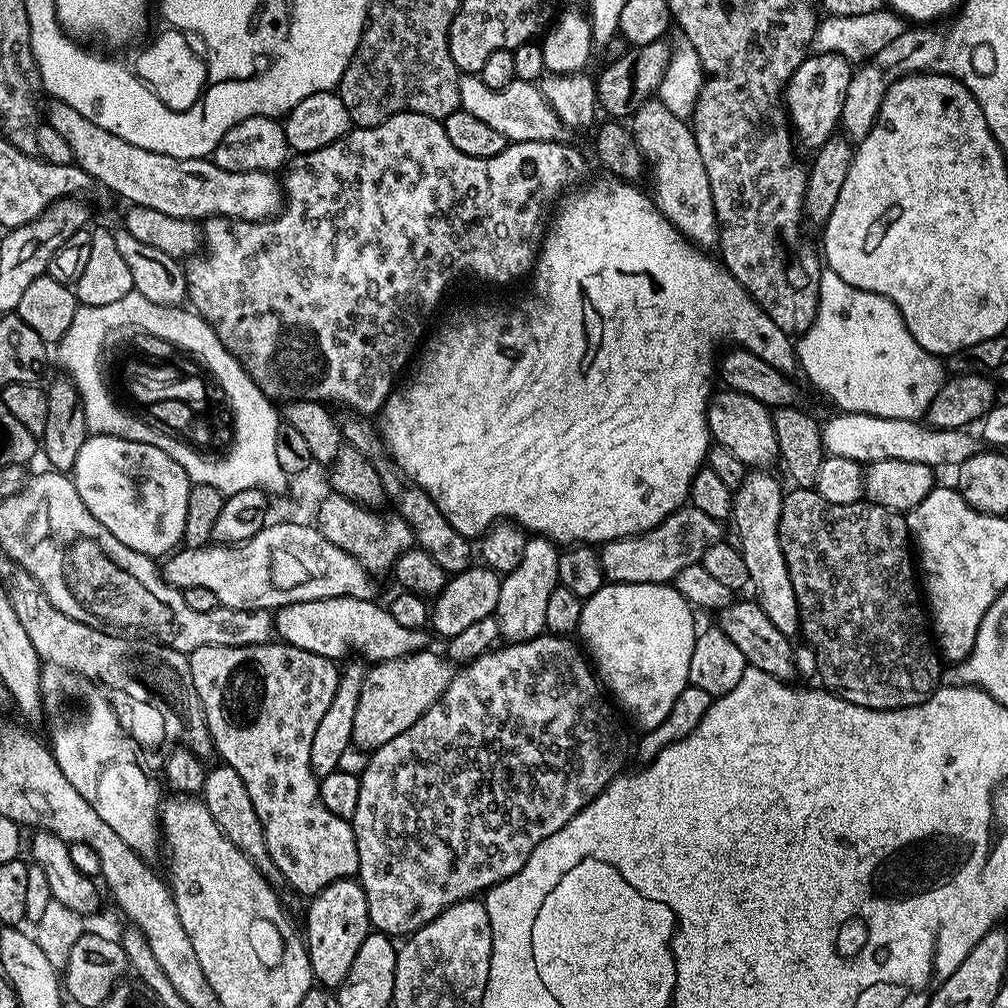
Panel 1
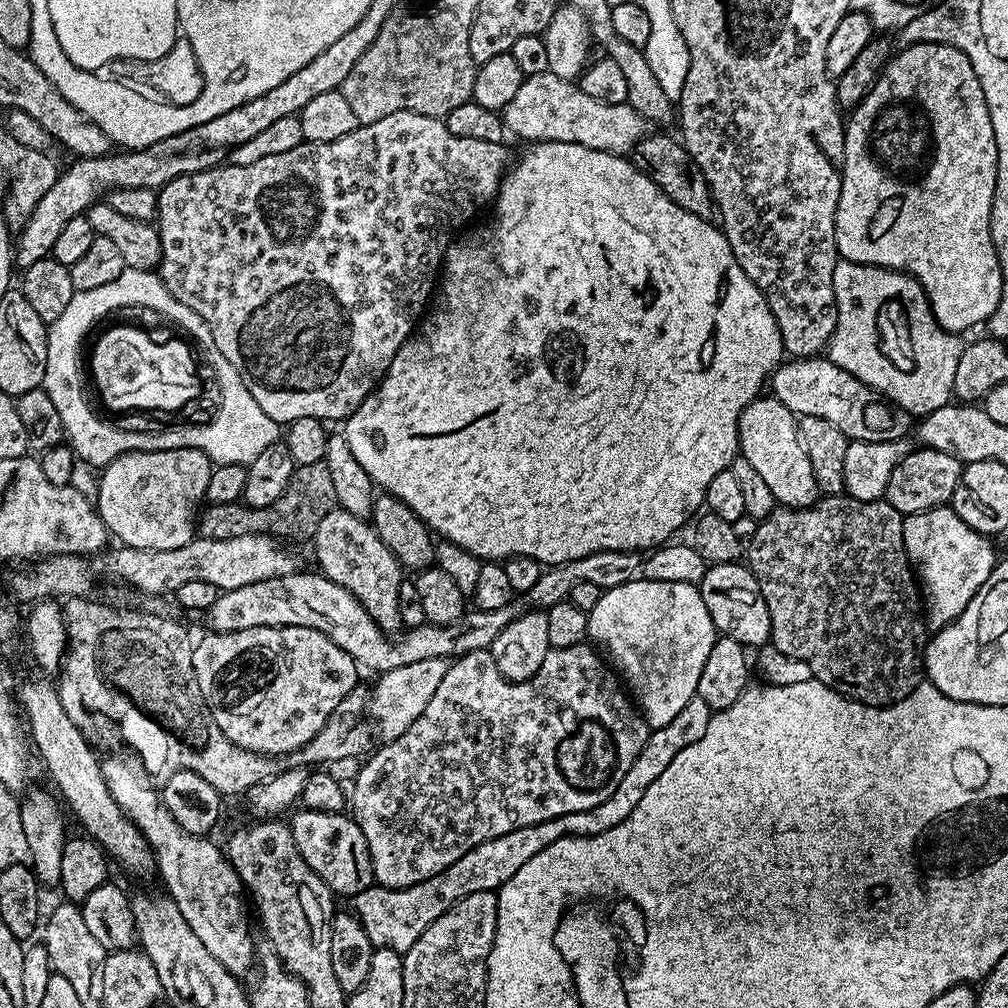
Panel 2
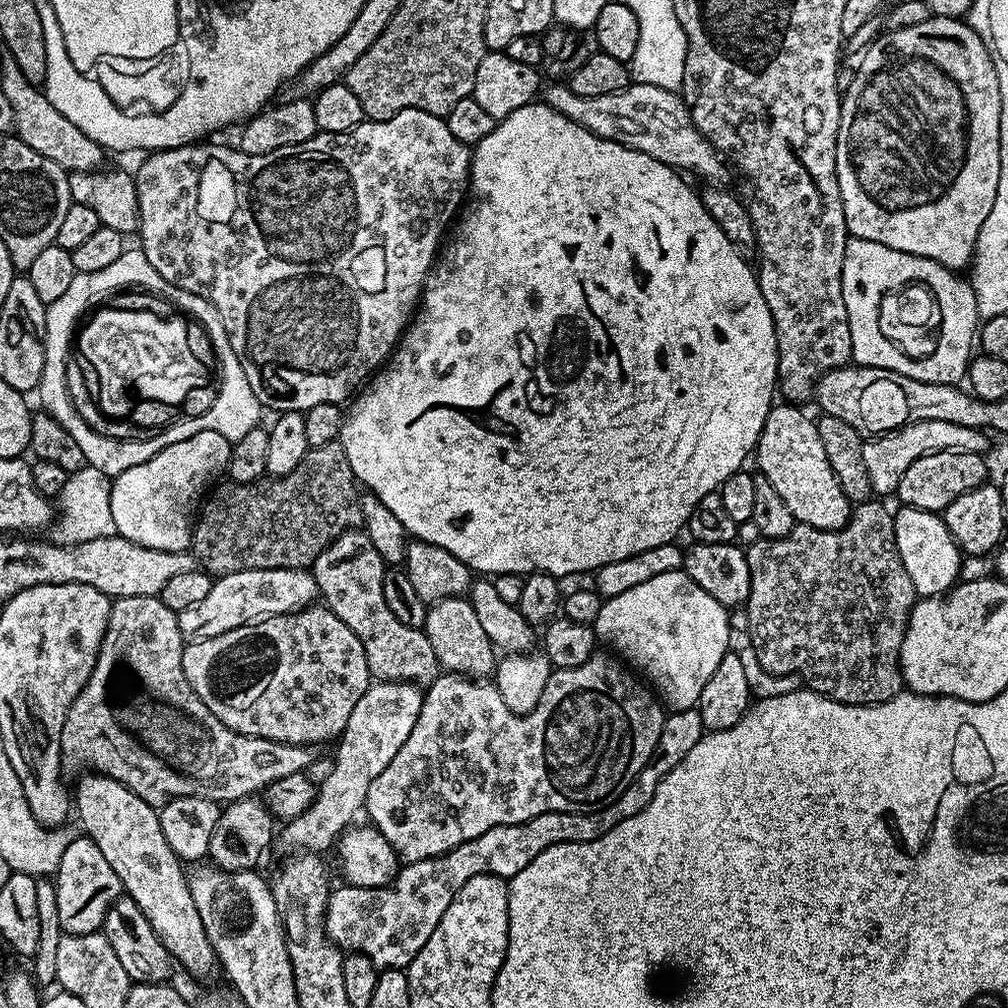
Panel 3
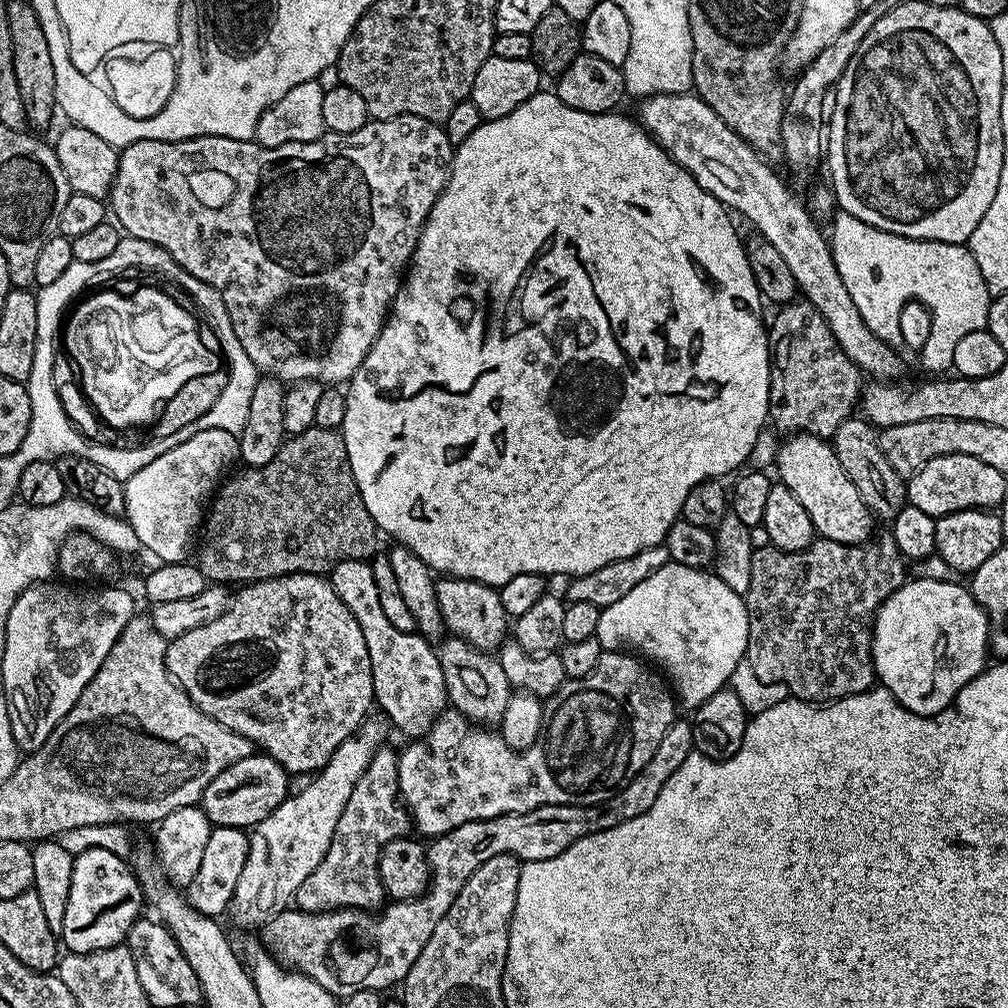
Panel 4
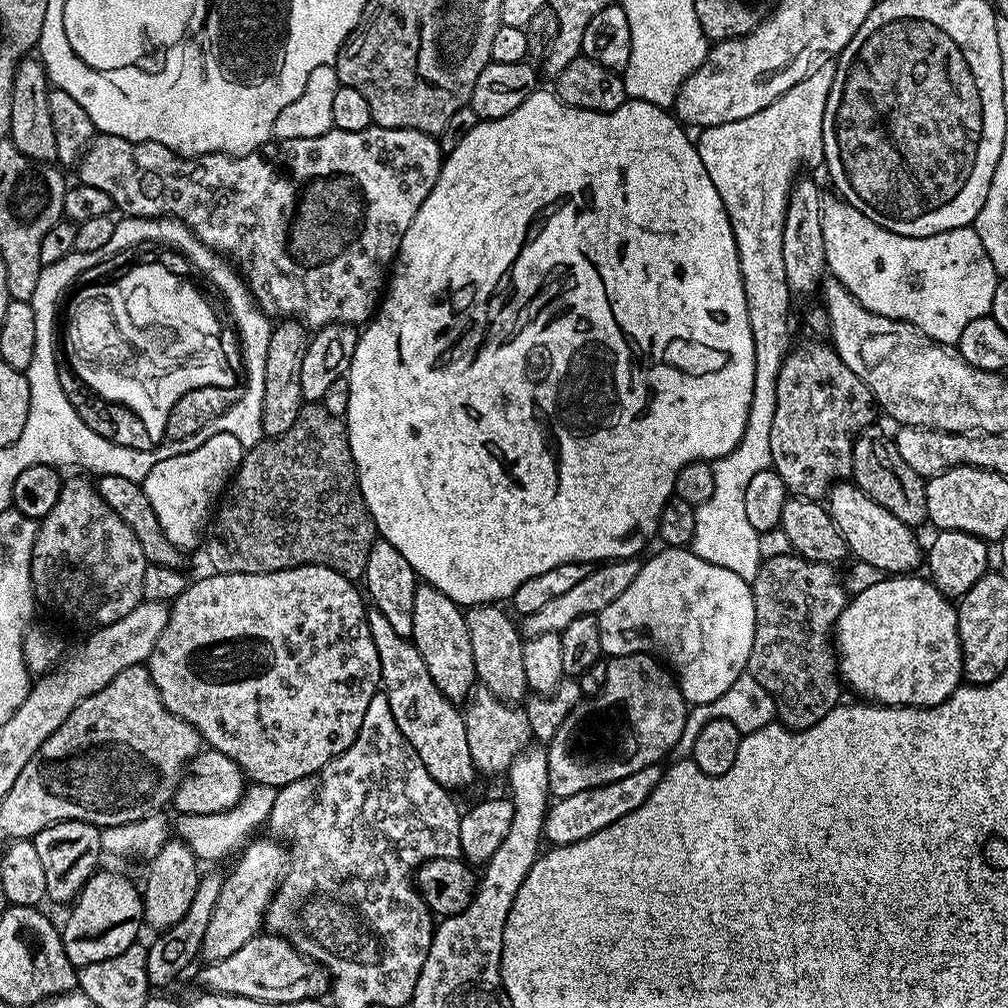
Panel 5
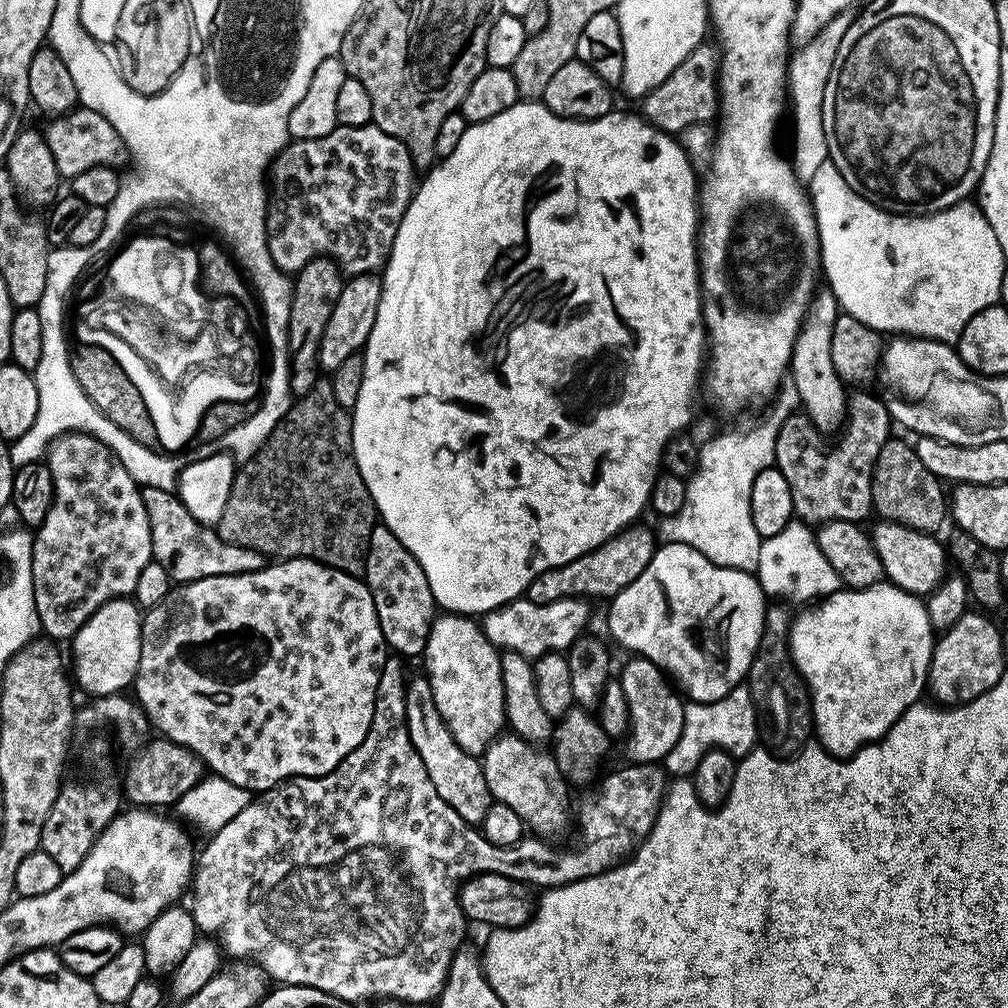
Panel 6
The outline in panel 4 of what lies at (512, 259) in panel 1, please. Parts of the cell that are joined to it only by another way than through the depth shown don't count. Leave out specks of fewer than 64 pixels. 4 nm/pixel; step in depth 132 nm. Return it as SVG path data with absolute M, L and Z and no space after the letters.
M399 116L389 120L369 119L368 123L362 126L362 130L357 132L338 134L337 132L325 131L324 135L314 142L290 142L286 146L274 146L273 148L263 148L262 145L256 143L255 139L235 140L225 136L195 136L189 140L139 140L133 144L127 144L125 148L119 149L117 174L113 179L110 193L110 212L111 215L112 212L116 215L114 217L115 223L127 235L134 238L142 238L142 242L154 242L156 246L162 246L162 250L166 250L170 254L170 258L174 258L174 262L179 268L185 268L194 278L202 278L202 282L214 286L214 290L218 290L222 294L222 302L226 302L226 310L230 314L230 322L234 322L234 332L238 334L238 340L242 342L242 348L246 350L246 354L250 354L250 360L254 362L257 373L272 376L275 380L281 382L319 380L328 386L340 386L352 379L353 374L358 370L358 366L362 366L362 358L366 358L374 338L378 338L380 327L384 325L384 321L391 309L392 301L400 293L400 286L404 282L409 264L412 263L412 255L416 249L416 243L422 234L425 222L428 220L430 210L446 186L448 173L452 170L453 155L454 145L448 141L448 135L445 134L443 127L437 121L418 118L417 116Z

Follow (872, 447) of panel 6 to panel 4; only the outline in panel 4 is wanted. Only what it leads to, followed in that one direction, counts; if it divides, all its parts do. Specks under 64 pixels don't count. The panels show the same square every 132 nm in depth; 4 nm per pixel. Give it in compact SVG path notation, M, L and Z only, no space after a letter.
M800 298L793 303L788 303L783 305L779 309L780 312L776 316L776 321L770 324L767 329L768 333L768 347L770 349L770 359L772 365L770 366L770 394L768 395L768 415L774 421L776 419L775 427L779 429L781 433L784 434L799 434L802 432L808 432L811 436L823 436L825 438L831 438L832 435L838 430L838 426L842 426L844 420L853 419L855 410L857 411L858 405L862 400L862 383L860 384L860 379L862 379L862 373L860 367L851 360L847 354L842 350L842 346L838 346L838 342L834 338L834 334L830 330L830 326L826 322L826 318L822 318L822 314L817 310L813 304L809 304L807 299Z

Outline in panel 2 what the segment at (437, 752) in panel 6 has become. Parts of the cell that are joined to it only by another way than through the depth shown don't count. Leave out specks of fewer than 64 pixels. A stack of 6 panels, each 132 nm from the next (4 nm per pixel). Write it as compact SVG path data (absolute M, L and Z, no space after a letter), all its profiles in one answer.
M338 506L334 510L330 510L330 514L326 514L326 518L322 518L322 522L318 522L318 530L312 535L310 544L311 547L316 547L316 560L320 563L318 568L322 575L330 578L330 582L338 582L338 586L350 590L353 598L364 607L366 614L370 614L370 618L385 634L396 634L401 631L398 590L406 576L398 557L390 554L390 550L386 550L386 542L382 542L382 538L378 538L378 534L372 529L368 520L358 518L345 508Z

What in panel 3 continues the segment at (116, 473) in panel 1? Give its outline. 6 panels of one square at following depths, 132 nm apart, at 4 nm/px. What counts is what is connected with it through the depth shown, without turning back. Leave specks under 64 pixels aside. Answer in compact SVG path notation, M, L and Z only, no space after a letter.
M202 430L182 442L174 442L174 446L166 446L166 450L154 454L150 462L130 466L130 470L115 476L110 510L114 514L117 533L130 542L154 550L189 551L194 521L209 491L208 483L219 481L225 475L228 459L232 457L232 446L233 441L222 434Z

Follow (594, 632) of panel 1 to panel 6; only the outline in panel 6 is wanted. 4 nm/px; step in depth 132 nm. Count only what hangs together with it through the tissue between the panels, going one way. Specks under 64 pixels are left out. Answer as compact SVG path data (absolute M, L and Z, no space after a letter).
M664 542L650 558L650 566L630 586L611 597L609 604L609 634L622 647L629 648L629 653L646 657L674 680L676 676L675 683L686 696L688 691L689 701L712 703L745 683L760 645L766 611L766 597L753 573L723 568L690 546Z

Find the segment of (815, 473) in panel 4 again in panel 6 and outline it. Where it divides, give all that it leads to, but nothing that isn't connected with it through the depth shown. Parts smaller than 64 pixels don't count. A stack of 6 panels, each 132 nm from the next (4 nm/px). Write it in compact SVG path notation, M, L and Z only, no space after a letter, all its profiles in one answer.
M889 520L876 522L876 525L870 528L870 535L874 550L884 567L885 577L891 583L897 584L902 590L924 598L931 594L944 579L946 575L946 569L944 569L946 548L941 541L940 544L936 541L935 535L919 532Z

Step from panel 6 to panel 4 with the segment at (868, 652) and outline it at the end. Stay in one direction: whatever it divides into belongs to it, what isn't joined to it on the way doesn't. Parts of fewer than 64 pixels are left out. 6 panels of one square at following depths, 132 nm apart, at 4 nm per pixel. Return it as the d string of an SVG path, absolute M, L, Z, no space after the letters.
M909 579L876 612L872 665L877 681L906 710L936 716L990 660L988 615L967 587L948 580Z

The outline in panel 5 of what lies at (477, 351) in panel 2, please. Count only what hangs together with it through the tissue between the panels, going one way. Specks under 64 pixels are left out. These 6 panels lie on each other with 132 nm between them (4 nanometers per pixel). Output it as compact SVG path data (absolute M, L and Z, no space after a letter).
M534 91L528 95L526 102L522 102L522 106L518 106L518 110L497 120L477 122L474 130L470 130L470 134L466 134L466 138L462 138L462 142L458 142L458 146L454 146L454 150L443 157L438 182L434 182L434 190L426 194L426 202L418 206L418 214L414 214L414 222L410 222L410 230L406 230L402 238L400 251L397 252L390 269L391 276L387 281L386 291L374 315L367 321L363 329L365 332L359 333L354 358L348 367L348 441L356 463L356 473L360 476L362 498L370 510L373 522L376 523L377 533L383 540L390 542L390 546L394 546L394 550L398 550L398 554L402 554L406 562L410 562L410 566L423 583L442 590L442 594L449 596L456 604L475 606L507 601L514 594L514 590L518 590L518 586L526 582L526 578L546 574L546 570L554 570L554 566L592 566L597 562L639 557L639 552L656 536L656 526L660 523L662 510L674 495L674 482L678 478L678 470L695 460L715 462L723 456L728 456L730 450L738 446L746 430L750 398L754 394L754 334L750 330L746 290L740 269L740 251L734 242L734 230L730 226L726 206L722 206L722 198L718 198L718 190L714 182L710 182L706 166L702 166L702 158L698 154L693 137L688 137L684 132L687 132L685 125L681 124L668 108L660 108L656 104L628 100L613 112L591 112L563 104L555 91Z

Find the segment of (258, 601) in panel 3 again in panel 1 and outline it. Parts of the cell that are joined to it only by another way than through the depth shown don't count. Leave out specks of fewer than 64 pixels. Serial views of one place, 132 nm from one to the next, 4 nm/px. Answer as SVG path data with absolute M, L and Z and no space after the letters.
M349 596L322 598L314 602L294 602L285 608L275 609L274 632L285 644L322 654L327 660L343 661L353 648L368 662L393 660L410 656L425 647L425 633L419 628L398 626L387 607L376 605L375 599L355 600Z

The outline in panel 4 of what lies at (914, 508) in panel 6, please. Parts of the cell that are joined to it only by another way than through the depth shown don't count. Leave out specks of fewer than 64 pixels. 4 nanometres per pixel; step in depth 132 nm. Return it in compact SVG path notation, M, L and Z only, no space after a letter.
M863 418L844 420L842 426L838 426L838 430L830 438L830 443L838 454L842 470L846 470L858 494L862 494L864 504L870 509L873 517L880 519L881 516L885 522L895 520L906 506L906 480L896 473L890 462L886 462L886 454L882 454L878 443L877 429Z

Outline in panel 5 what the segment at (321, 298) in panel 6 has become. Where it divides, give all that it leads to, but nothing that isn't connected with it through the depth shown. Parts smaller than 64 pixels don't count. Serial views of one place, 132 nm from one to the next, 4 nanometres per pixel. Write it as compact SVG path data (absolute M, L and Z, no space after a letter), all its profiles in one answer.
M284 318L272 329L270 347L266 350L266 382L262 390L262 430L265 437L271 438L286 434L286 430L290 430L290 426L294 426L298 414L304 409L306 401L302 394L302 358L308 349L309 339L309 329L299 320Z

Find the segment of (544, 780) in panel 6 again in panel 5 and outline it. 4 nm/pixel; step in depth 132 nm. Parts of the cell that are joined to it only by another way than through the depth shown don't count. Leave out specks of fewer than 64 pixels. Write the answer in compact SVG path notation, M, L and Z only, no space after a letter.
M477 687L471 693L463 714L466 742L470 746L470 758L474 762L477 773L484 775L485 772L488 776L494 775L495 772L507 773L512 760L518 758L520 751L527 748L533 739L527 711L499 700L486 687Z

